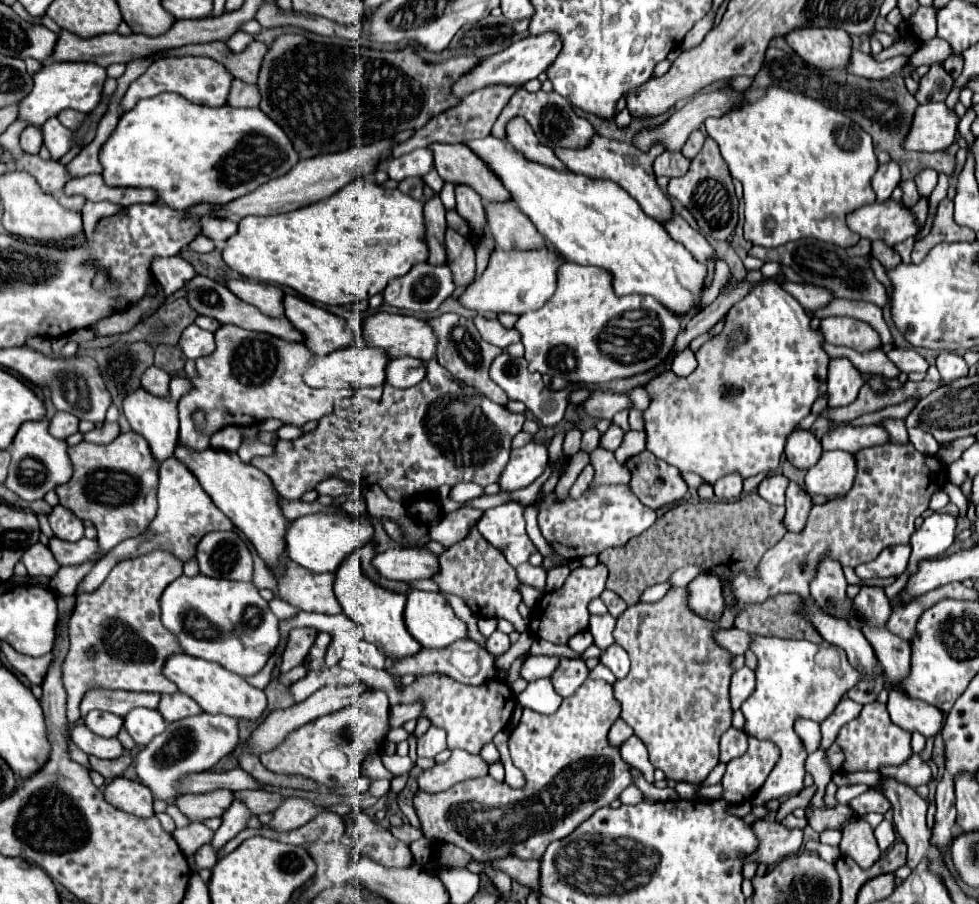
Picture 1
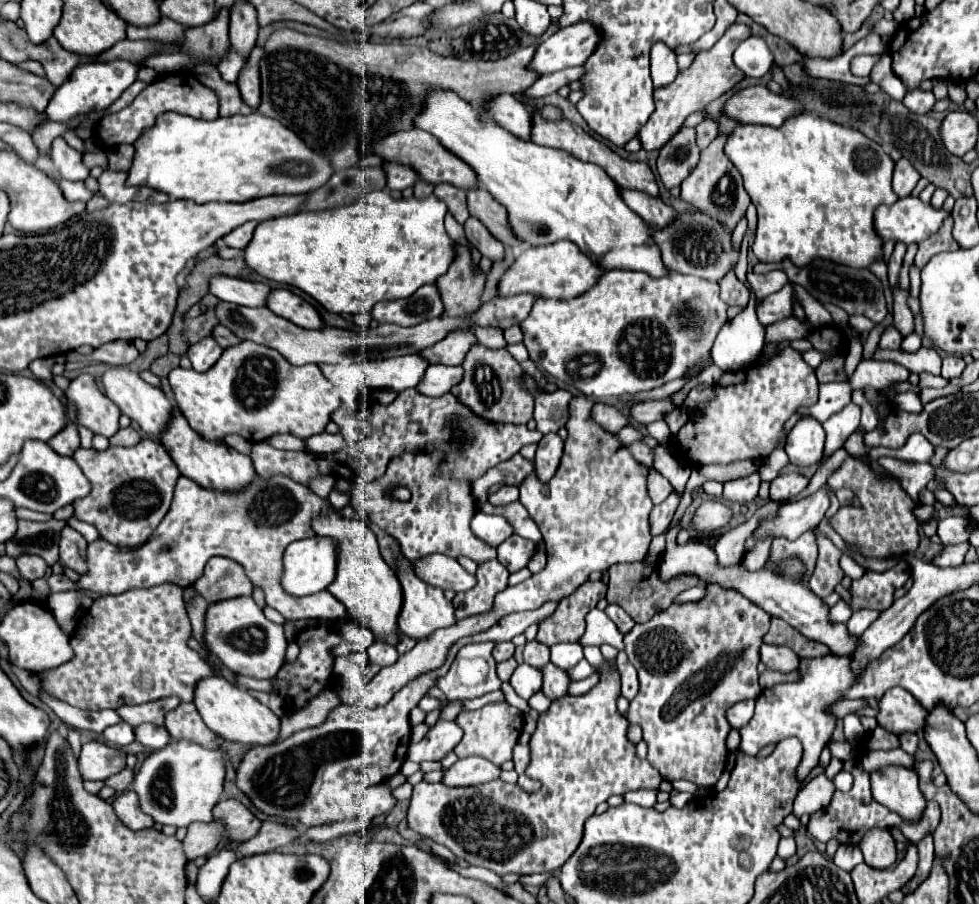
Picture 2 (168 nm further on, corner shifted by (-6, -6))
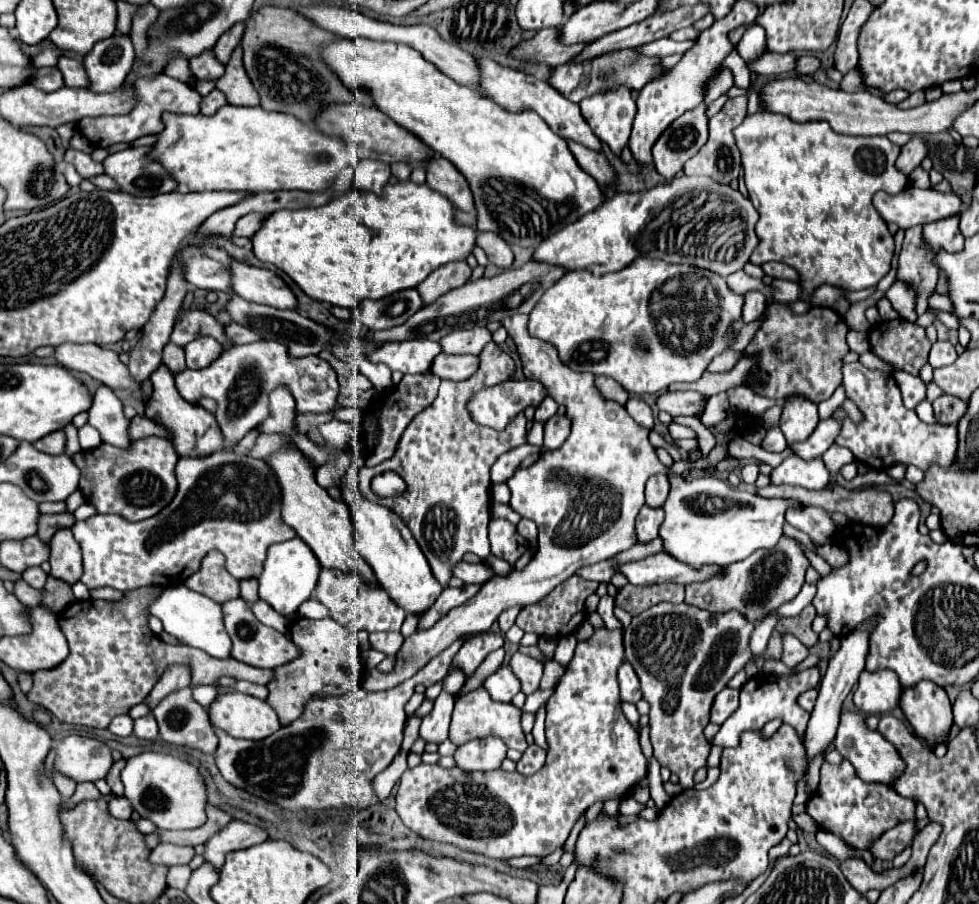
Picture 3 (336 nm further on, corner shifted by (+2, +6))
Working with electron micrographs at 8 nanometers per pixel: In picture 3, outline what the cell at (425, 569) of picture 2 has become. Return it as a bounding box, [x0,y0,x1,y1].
[452,561,494,583]

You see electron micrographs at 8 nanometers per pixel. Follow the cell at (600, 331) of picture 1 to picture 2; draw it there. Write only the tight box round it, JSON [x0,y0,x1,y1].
[520,269,728,399]

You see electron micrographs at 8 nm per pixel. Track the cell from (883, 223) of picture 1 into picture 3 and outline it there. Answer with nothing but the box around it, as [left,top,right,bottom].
[874,187,962,229]

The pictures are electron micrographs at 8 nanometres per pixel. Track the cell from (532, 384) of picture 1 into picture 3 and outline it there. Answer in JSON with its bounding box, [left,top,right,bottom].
[534,397,558,423]

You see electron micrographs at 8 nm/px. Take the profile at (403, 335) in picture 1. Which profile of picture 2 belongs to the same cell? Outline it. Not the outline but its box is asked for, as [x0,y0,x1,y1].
[420,331,478,365]

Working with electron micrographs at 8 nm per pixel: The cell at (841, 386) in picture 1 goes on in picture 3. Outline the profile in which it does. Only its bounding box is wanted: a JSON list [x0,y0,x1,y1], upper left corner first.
[792,417,840,459]

